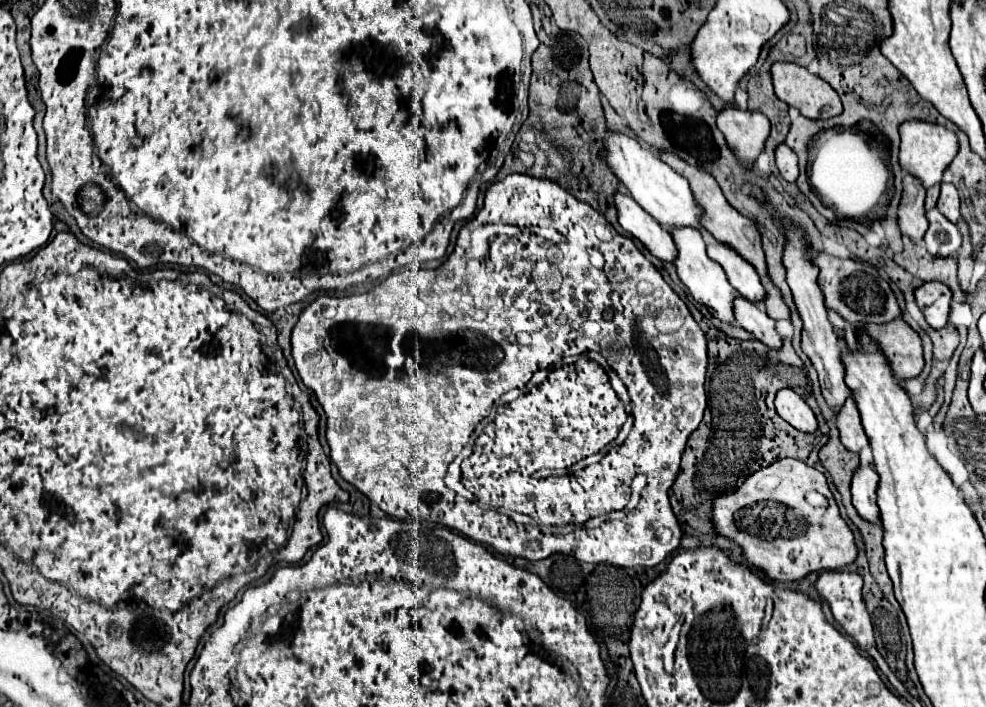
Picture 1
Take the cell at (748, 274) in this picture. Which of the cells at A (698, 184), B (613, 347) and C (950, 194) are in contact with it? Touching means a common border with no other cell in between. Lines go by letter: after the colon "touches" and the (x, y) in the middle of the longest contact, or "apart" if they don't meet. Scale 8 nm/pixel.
A: touches (749, 265)
B: apart
C: apart

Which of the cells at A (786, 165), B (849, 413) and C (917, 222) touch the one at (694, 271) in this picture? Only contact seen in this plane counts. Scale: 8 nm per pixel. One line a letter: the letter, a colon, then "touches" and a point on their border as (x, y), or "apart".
A: apart
B: apart
C: apart

